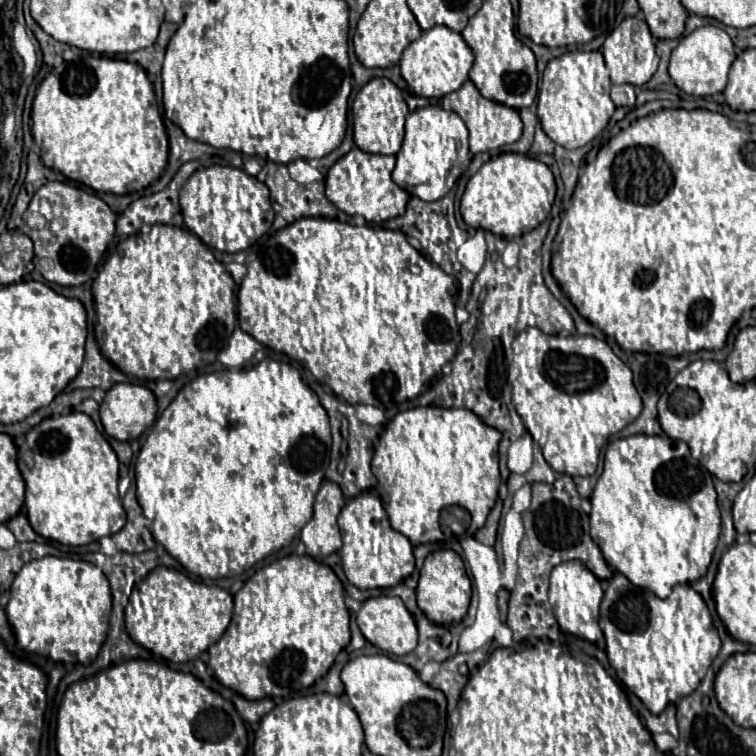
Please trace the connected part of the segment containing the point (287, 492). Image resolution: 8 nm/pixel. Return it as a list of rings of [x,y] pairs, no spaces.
[[[264,359],[250,369],[224,369],[212,375],[202,375],[184,385],[174,401],[160,415],[160,419],[154,423],[139,452],[136,457],[136,497],[144,511],[144,517],[150,521],[150,531],[154,539],[164,545],[164,549],[184,567],[184,574],[191,580],[215,581],[244,573],[270,553],[290,545],[290,541],[302,531],[302,525],[306,525],[306,521],[312,517],[314,497],[330,463],[330,423],[316,393],[306,383],[302,383],[300,373],[292,365]]]

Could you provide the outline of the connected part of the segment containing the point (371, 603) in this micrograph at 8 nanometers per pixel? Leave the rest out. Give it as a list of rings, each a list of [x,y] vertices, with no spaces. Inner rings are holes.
[[[372,597],[368,601],[362,603],[358,615],[356,615],[356,623],[362,631],[362,635],[376,647],[380,647],[382,651],[388,651],[392,655],[406,655],[416,647],[418,641],[418,631],[416,631],[416,623],[412,619],[412,615],[408,613],[408,609],[404,607],[400,597]]]

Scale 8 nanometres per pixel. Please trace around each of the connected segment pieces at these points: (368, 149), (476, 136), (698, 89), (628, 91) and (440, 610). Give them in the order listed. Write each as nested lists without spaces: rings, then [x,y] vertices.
[[[386,77],[368,81],[356,95],[352,103],[352,129],[354,129],[354,143],[364,153],[374,155],[396,155],[402,147],[404,139],[404,121],[408,115],[408,107],[402,99],[400,89]]]
[[[466,81],[458,91],[442,97],[442,107],[446,111],[454,111],[456,115],[460,115],[460,119],[468,127],[468,131],[470,131],[470,151],[472,153],[498,149],[506,143],[518,141],[520,135],[522,135],[522,119],[520,119],[518,111],[510,109],[506,105],[500,105],[500,103],[494,103],[490,99],[484,99],[478,93],[478,89],[474,87],[472,81]]]
[[[706,25],[706,27],[698,27],[696,31],[692,31],[690,35],[680,39],[676,49],[672,51],[668,73],[670,73],[672,81],[676,83],[676,87],[688,95],[694,95],[694,97],[714,95],[714,93],[724,91],[726,79],[728,79],[728,69],[734,59],[736,59],[734,43],[728,37],[728,33],[720,27]]]
[[[630,84],[614,85],[610,91],[610,97],[617,108],[623,107],[629,110],[636,103],[635,87]]]
[[[442,549],[442,551],[430,553],[420,569],[416,595],[418,595],[418,607],[428,617],[430,623],[434,623],[434,625],[460,623],[468,611],[470,597],[472,597],[472,583],[466,575],[466,567],[464,567],[464,561],[460,559],[460,555],[454,553],[452,549]]]

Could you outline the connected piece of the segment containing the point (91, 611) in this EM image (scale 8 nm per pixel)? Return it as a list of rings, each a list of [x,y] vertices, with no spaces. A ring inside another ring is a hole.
[[[42,557],[26,563],[10,587],[6,617],[16,635],[16,647],[60,663],[90,665],[108,631],[112,595],[106,575],[88,561]]]

